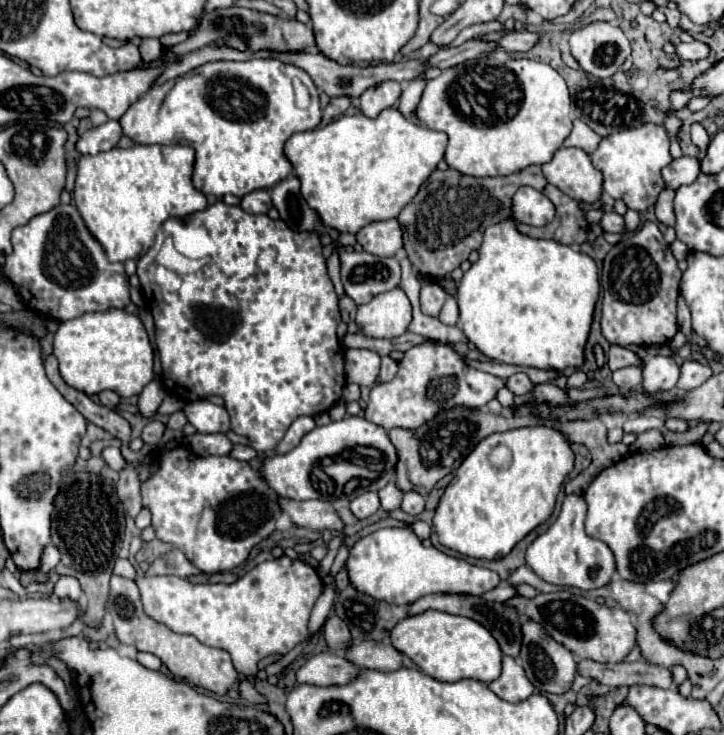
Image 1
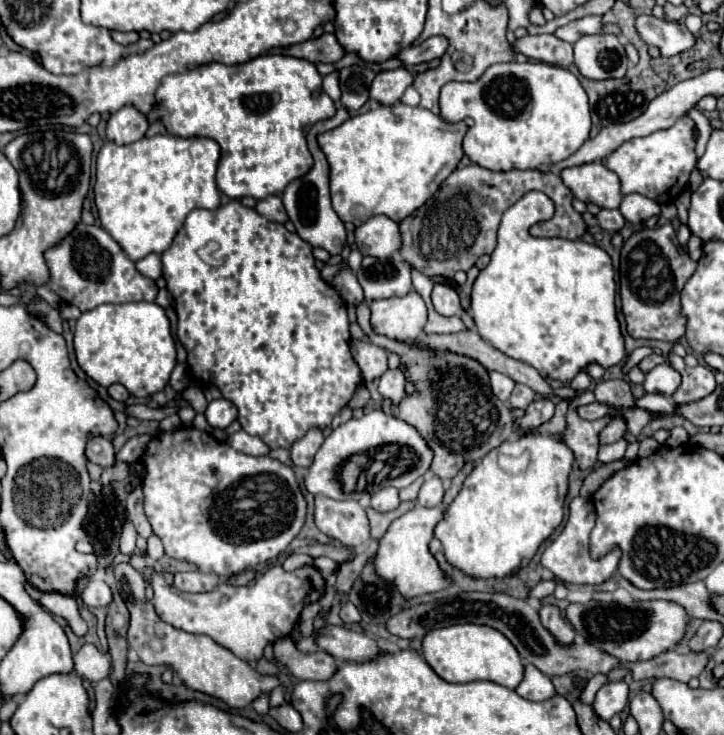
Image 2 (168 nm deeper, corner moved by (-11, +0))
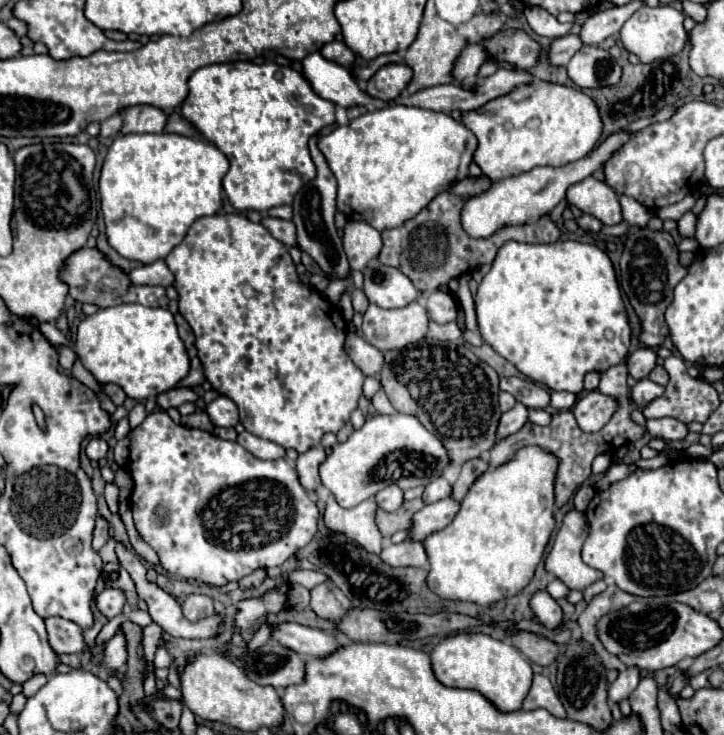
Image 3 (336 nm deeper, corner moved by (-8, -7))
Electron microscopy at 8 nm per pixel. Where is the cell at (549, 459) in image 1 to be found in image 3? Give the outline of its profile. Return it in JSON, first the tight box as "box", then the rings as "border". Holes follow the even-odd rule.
{"box":[424,446,560,604],"border":[[[524,446],[520,448],[506,464],[494,468],[492,472],[486,470],[468,490],[468,494],[464,496],[464,500],[460,502],[460,510],[458,514],[454,516],[454,520],[444,528],[440,530],[438,534],[434,536],[428,536],[424,540],[424,548],[426,548],[426,554],[428,554],[428,560],[430,560],[430,572],[428,572],[428,586],[442,598],[448,598],[448,600],[468,600],[468,602],[476,602],[476,604],[492,604],[492,602],[498,602],[502,598],[508,598],[508,596],[514,596],[518,594],[534,576],[534,570],[538,566],[538,562],[542,560],[542,554],[544,554],[544,548],[550,540],[550,534],[552,530],[556,528],[556,520],[554,520],[554,480],[556,480],[556,468],[558,468],[560,460],[556,456],[552,456],[550,452],[542,450],[540,446]]]}

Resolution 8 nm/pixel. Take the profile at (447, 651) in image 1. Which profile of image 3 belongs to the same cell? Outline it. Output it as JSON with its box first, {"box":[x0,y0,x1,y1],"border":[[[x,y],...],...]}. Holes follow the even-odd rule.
{"box":[430,632,532,712],"border":[[[464,632],[464,634],[448,636],[434,646],[430,660],[432,660],[434,676],[444,686],[478,690],[502,712],[520,710],[522,700],[532,684],[532,668],[528,660],[524,660],[524,656],[520,656],[520,652],[512,644],[504,640],[496,640],[486,634]]]}

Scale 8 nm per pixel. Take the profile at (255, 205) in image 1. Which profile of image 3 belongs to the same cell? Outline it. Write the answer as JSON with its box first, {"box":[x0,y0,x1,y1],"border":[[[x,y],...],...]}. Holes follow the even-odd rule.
{"box":[262,214,296,246],"border":[[[264,214],[262,224],[268,228],[268,232],[272,232],[272,236],[276,236],[276,240],[280,240],[286,246],[294,246],[296,244],[296,228],[290,220],[282,220],[282,218],[272,218],[268,214]]]}

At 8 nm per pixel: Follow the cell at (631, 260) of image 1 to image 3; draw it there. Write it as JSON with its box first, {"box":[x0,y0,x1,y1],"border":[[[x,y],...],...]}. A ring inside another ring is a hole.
{"box":[620,228,688,346],"border":[[[634,228],[622,250],[620,258],[620,276],[622,276],[622,290],[626,292],[636,316],[640,320],[640,334],[638,340],[648,346],[662,346],[662,342],[670,336],[670,330],[664,322],[664,312],[672,304],[676,284],[686,276],[688,268],[678,262],[678,248],[674,238],[666,232],[652,232],[648,228]]]}

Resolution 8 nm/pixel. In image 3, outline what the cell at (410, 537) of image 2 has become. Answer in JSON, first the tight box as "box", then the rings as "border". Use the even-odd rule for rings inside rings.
{"box":[408,498,460,542],"border":[[[452,498],[438,500],[436,504],[426,504],[412,516],[412,524],[408,528],[408,540],[424,542],[424,538],[430,536],[432,532],[446,528],[452,522],[452,516],[456,516],[458,506],[460,504]]]}

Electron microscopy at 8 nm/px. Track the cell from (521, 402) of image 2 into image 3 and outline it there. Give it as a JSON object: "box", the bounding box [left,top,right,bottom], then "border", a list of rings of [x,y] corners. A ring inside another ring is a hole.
{"box":[498,402,528,440],"border":[[[516,402],[516,406],[512,410],[508,410],[508,412],[504,412],[502,418],[500,418],[498,440],[504,438],[504,436],[510,436],[516,430],[520,430],[524,426],[526,418],[528,418],[528,408],[524,408],[524,404]]]}

